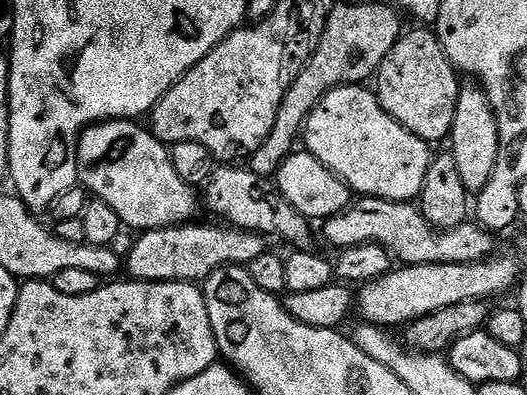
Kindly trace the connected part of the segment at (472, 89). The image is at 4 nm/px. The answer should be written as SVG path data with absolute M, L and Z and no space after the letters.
M467 83L459 90L457 99L457 111L453 115L453 127L449 138L449 151L453 159L457 159L457 171L461 174L461 183L465 183L468 194L477 195L489 183L489 175L497 167L497 151L499 150L499 128L495 118L495 108L489 103L485 91L480 89L478 84Z

